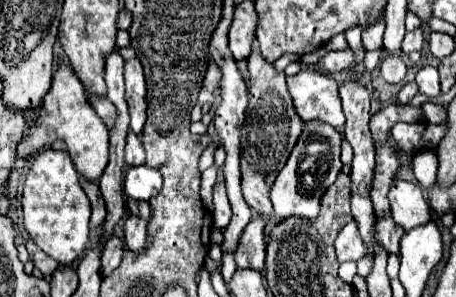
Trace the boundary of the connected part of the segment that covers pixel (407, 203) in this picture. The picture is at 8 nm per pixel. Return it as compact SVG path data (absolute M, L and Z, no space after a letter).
M396 179L388 193L392 205L392 217L406 231L414 229L426 221L432 221L432 209L424 197L420 185Z

